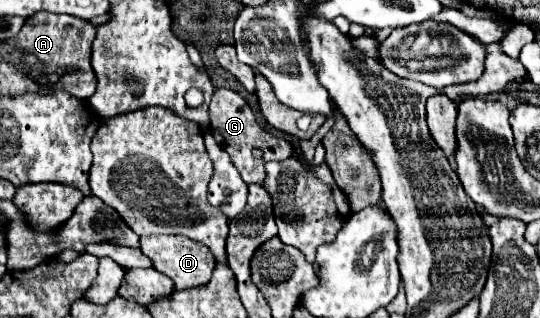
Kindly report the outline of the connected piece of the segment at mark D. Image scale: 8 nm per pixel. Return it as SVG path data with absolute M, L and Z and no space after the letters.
M152 235L152 237L142 237L140 245L142 245L142 253L152 261L154 269L168 275L174 281L176 291L206 285L212 277L216 259L212 257L212 253L208 251L206 245L200 245L198 241L192 241L190 237L184 237L184 235Z

